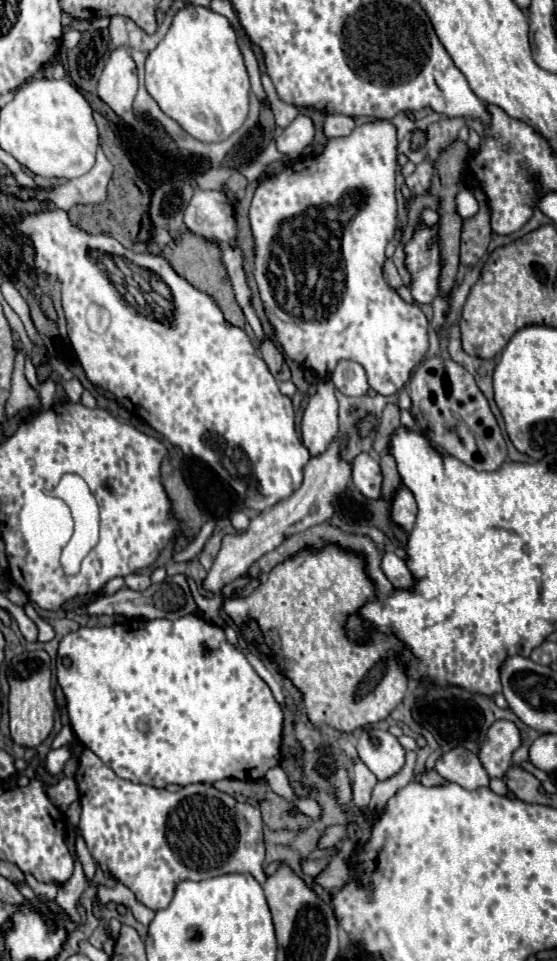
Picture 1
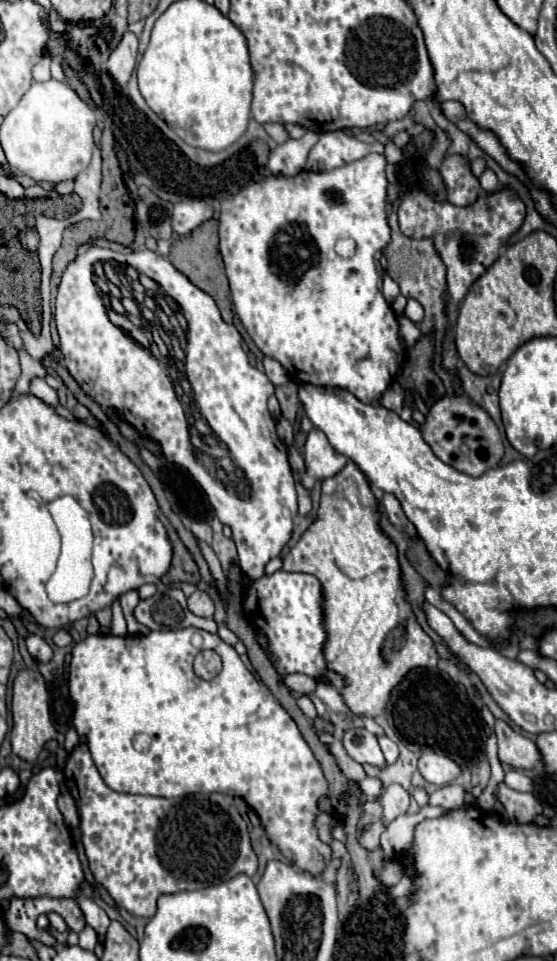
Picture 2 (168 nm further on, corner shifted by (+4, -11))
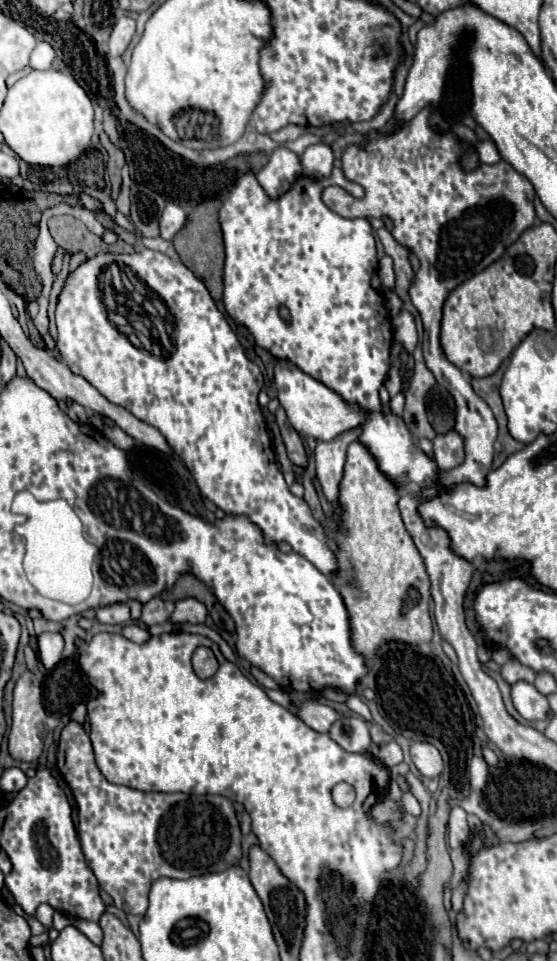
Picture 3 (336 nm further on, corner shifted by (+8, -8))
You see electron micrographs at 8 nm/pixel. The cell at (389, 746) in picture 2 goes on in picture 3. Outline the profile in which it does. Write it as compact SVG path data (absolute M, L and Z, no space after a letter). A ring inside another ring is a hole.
M350 694L348 698L346 698L346 706L350 708L350 710L354 710L356 714L360 714L362 718L366 718L366 720L372 720L372 716L370 716L370 710L368 710L368 706L366 706L366 702L358 696L358 694Z

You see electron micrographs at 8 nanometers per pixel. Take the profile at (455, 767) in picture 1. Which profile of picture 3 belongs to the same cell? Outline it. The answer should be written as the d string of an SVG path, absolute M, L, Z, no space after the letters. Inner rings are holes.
M414 742L410 744L410 758L416 764L416 768L426 778L436 778L442 772L444 762L440 760L440 752L428 744L428 742Z

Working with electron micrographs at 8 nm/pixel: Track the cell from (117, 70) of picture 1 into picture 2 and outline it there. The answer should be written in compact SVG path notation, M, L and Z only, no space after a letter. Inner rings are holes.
M126 33L120 41L120 45L112 51L108 63L106 63L106 73L110 75L110 79L120 85L126 87L130 81L130 75L136 67L136 53L138 53L138 39L134 33Z

